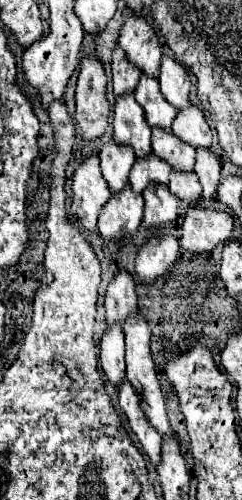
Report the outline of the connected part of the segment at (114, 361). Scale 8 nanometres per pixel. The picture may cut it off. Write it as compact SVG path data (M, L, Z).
M119 325L105 329L101 337L99 359L109 381L115 387L119 387L119 379L123 379L125 375L125 343L123 343L123 329Z

